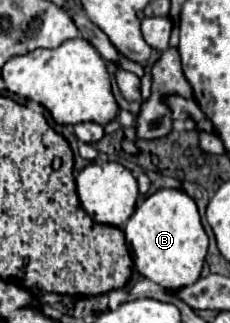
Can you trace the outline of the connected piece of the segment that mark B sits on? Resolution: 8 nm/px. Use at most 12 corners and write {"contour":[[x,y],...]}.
{"contour":[[158,189],[128,219],[138,273],[192,285],[208,235],[192,197]]}

